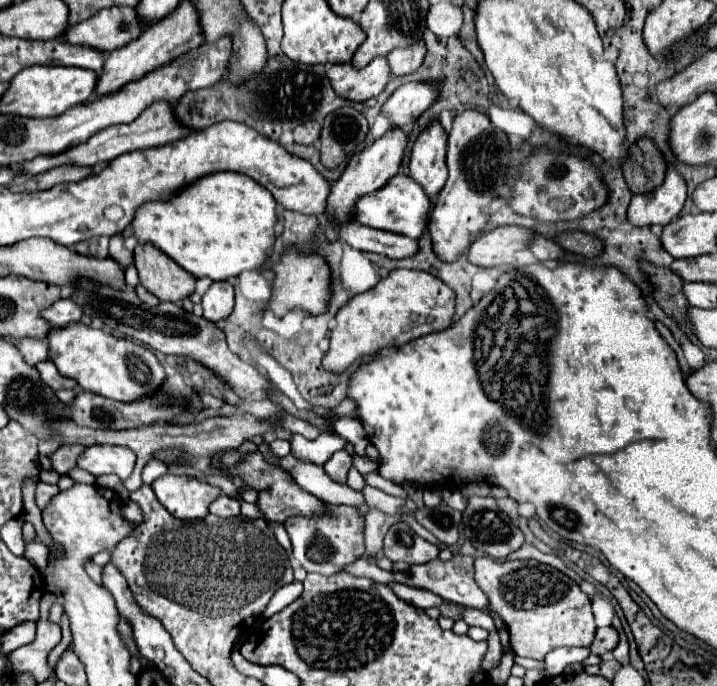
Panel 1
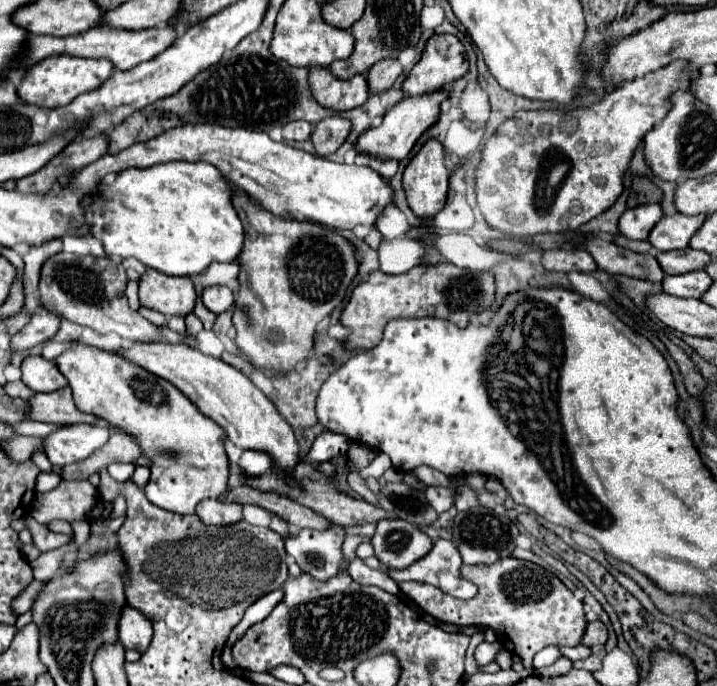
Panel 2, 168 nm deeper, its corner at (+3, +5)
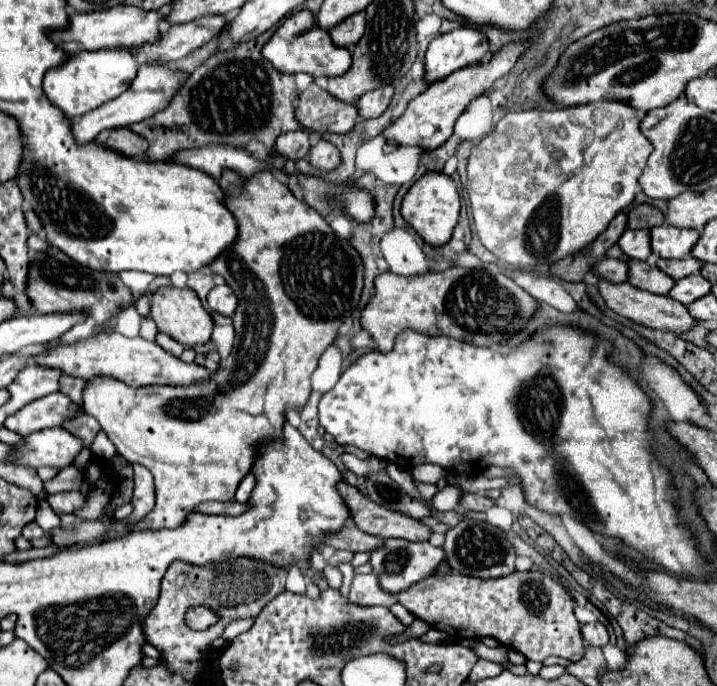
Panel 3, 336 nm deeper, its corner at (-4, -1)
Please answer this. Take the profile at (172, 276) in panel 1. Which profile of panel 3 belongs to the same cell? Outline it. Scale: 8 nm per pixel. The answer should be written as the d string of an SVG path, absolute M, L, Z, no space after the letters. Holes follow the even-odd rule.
M164 286L164 288L158 288L156 292L152 292L150 300L152 300L150 318L156 322L158 330L168 332L174 340L178 340L186 348L192 348L194 344L208 342L214 324L212 324L210 314L200 304L194 290L190 290L190 288L180 290L180 288L174 288L174 286Z

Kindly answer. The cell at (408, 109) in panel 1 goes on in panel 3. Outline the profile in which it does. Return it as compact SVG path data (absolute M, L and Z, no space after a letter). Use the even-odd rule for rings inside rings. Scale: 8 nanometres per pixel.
M456 28L448 34L436 36L426 50L426 80L434 84L444 80L460 68L478 64L488 52L484 36L474 28Z

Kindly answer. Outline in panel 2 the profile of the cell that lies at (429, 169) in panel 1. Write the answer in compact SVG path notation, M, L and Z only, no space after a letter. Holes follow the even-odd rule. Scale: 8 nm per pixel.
M427 140L419 154L407 164L403 172L403 188L407 204L417 218L433 218L439 210L443 210L449 192L449 170L445 166L445 150L437 140Z

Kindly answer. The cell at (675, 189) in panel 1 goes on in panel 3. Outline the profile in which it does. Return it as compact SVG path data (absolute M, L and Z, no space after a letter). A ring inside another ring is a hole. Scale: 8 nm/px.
M626 228L624 234L618 240L618 246L624 250L624 254L628 258L636 258L636 260L646 260L650 250L650 230L630 230Z

